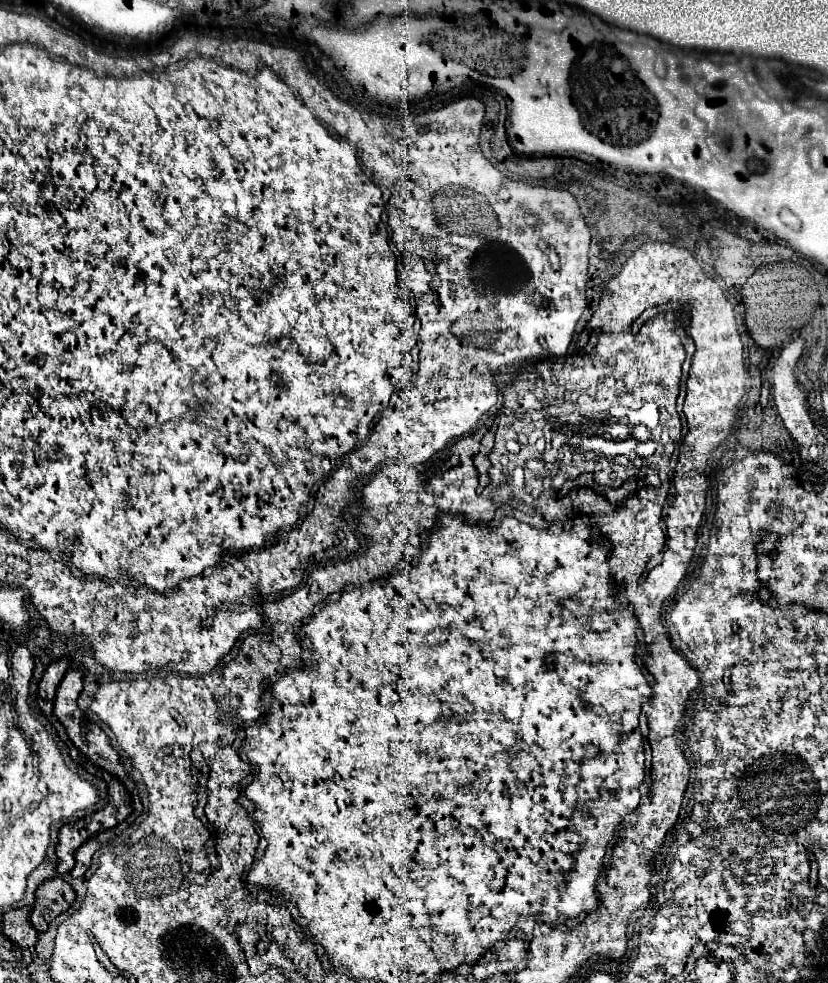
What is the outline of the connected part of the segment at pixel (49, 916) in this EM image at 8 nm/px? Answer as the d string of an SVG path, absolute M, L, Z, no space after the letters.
M61 876L45 880L35 892L35 904L29 916L33 928L37 932L45 932L47 924L59 914L67 912L73 902L75 902L75 892Z

